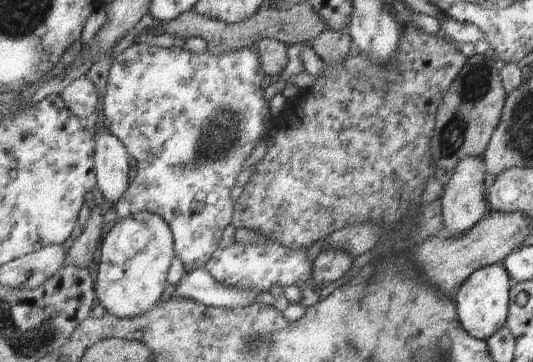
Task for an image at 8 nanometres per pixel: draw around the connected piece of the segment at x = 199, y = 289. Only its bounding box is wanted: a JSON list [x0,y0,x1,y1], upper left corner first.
[173,269,262,307]

